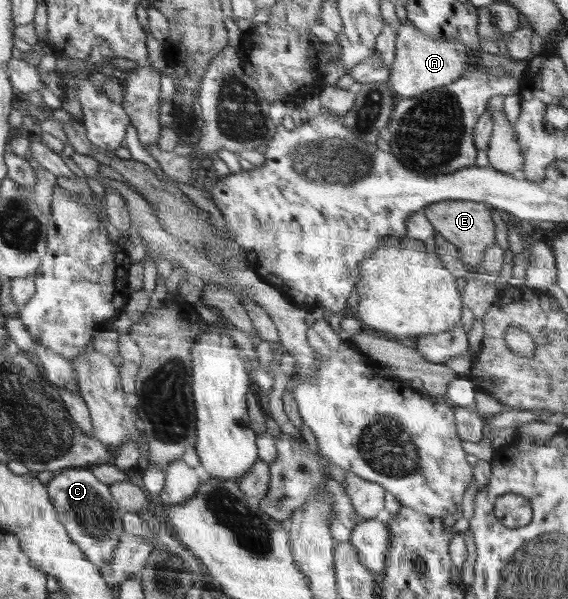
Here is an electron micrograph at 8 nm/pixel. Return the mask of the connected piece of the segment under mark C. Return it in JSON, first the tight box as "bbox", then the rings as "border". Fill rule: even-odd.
{"bbox":[47,468,125,567],"border":[[[70,468],[68,471],[56,473],[47,483],[47,487],[59,520],[71,539],[80,545],[84,555],[97,567],[110,564],[115,547],[125,530],[121,520],[118,525],[113,524],[113,516],[117,514],[116,499],[111,498],[112,492],[109,492],[108,485],[97,480],[91,468]]]}

